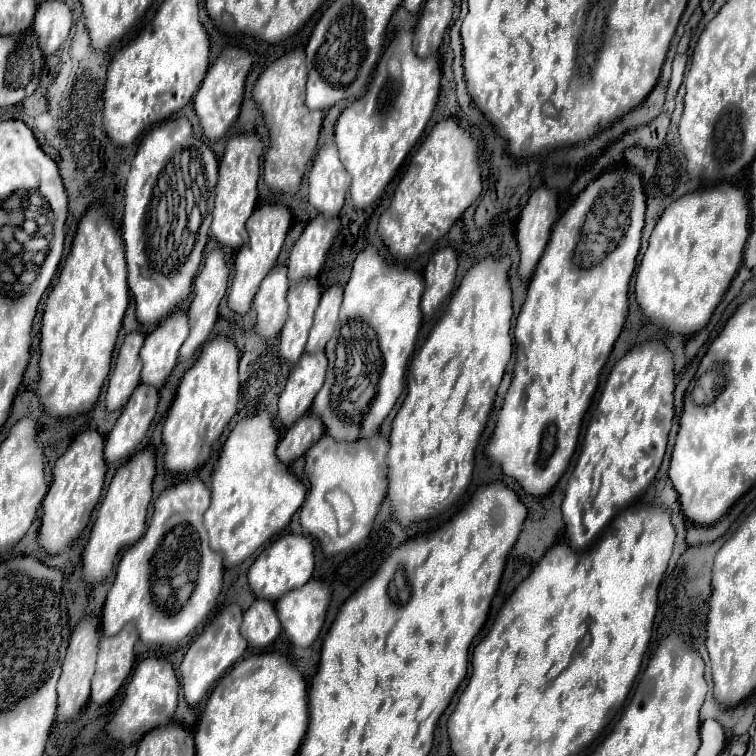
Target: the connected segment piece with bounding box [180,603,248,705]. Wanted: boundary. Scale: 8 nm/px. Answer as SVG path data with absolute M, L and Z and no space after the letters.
M230 603L216 615L216 619L204 629L204 633L188 647L184 661L180 665L182 691L188 705L198 705L200 699L216 685L216 681L244 655L248 643L240 635L240 625L242 625L242 609L240 605Z

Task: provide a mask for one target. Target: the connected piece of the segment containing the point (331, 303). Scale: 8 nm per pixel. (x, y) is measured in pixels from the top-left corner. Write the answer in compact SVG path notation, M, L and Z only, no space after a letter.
M340 285L328 287L322 293L320 305L316 309L316 315L314 315L314 323L312 323L312 329L310 329L310 337L308 337L308 343L306 343L306 351L308 353L324 351L328 339L334 333L340 305L342 305L342 287Z

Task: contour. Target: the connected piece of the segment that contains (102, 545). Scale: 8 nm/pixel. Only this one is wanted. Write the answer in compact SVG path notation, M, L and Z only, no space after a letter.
M150 447L136 453L128 463L120 465L108 485L108 491L104 495L104 501L96 513L96 523L92 527L90 539L84 549L84 581L100 583L114 565L116 555L134 545L146 529L146 509L152 499L152 479L156 475L156 457Z

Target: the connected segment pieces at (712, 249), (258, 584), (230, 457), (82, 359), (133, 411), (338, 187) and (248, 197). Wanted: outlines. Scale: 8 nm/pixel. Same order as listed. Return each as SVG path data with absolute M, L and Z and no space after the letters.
M728 183L686 193L664 209L636 275L636 301L644 317L686 337L704 329L742 263L748 217L744 191Z
M286 533L282 537L278 537L276 541L272 541L252 563L250 571L248 571L248 583L250 589L256 597L268 599L268 601L278 601L284 593L302 587L314 571L314 545L308 537L304 535L294 535L294 533Z
M258 409L252 417L244 417L230 431L216 467L212 471L212 503L208 515L204 513L204 527L208 531L210 549L220 553L224 567L236 567L266 541L280 533L300 509L306 497L304 483L276 457L278 431L272 415Z
M90 207L78 223L72 253L60 269L42 317L38 393L50 415L72 417L92 409L110 373L110 359L128 301L122 237L100 207Z
M140 383L106 439L104 457L108 463L126 461L134 455L136 445L142 441L156 415L156 405L158 405L158 389Z
M326 141L324 147L318 149L308 181L310 205L324 217L338 215L344 205L346 191L350 189L350 177L338 159L334 141Z
M240 133L234 135L226 143L226 151L220 159L218 171L218 185L216 185L216 199L214 199L214 219L210 225L210 233L216 241L226 247L238 249L248 241L248 233L244 223L252 215L258 199L258 177L260 177L260 155L264 151L264 143L256 133Z

